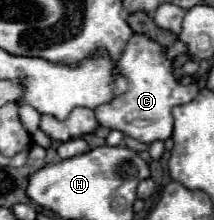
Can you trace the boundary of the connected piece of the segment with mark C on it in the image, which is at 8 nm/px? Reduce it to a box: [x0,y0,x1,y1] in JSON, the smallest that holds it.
[94,34,198,144]

